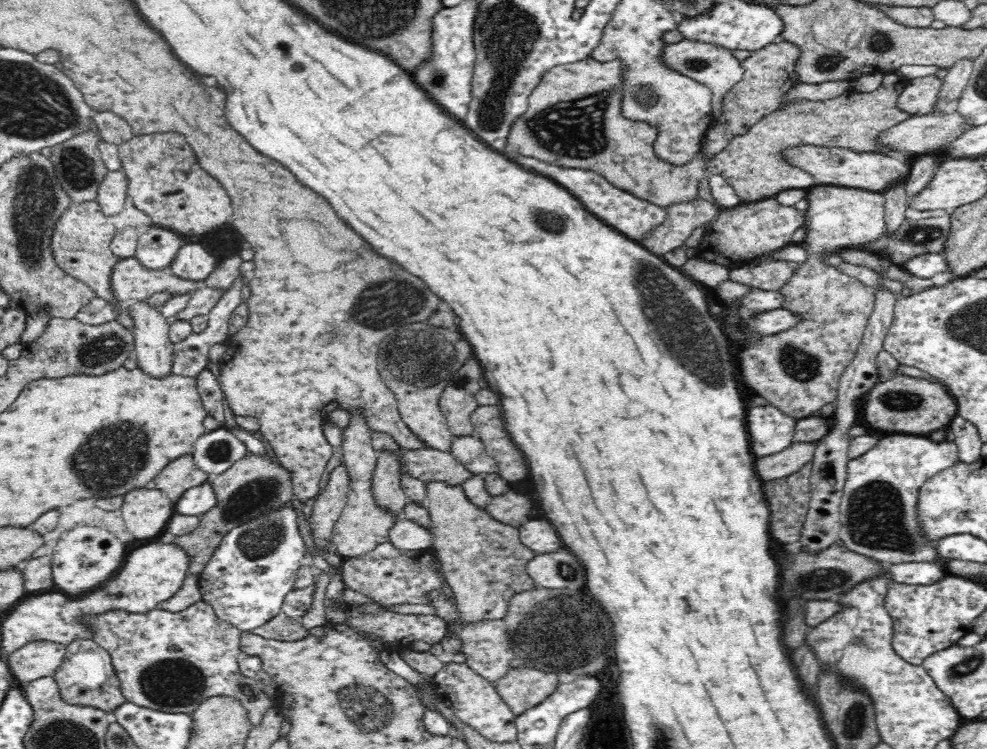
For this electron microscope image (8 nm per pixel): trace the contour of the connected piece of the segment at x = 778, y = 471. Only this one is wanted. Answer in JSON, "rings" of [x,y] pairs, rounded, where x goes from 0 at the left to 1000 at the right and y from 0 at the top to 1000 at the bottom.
{"rings":[[[802,590],[798,598],[786,606],[768,611],[767,634],[775,644],[810,630],[816,619],[823,617],[827,594],[827,590]]]}

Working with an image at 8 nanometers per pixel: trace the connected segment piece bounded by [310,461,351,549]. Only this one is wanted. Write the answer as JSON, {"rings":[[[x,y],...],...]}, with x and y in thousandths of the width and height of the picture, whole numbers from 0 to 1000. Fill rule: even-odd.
{"rings":[[[347,615],[334,630],[326,661],[318,670],[314,697],[317,721],[323,733],[330,721],[335,721],[338,700],[344,692],[353,668],[355,642],[353,626]]]}

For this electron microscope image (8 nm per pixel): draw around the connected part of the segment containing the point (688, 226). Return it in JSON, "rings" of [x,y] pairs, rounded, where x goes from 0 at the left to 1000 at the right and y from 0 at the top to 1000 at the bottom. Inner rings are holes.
{"rings":[[[713,266],[703,272],[685,272],[676,278],[677,291],[650,323],[657,334],[669,342],[693,327],[697,316],[711,299],[722,296],[728,278]]]}

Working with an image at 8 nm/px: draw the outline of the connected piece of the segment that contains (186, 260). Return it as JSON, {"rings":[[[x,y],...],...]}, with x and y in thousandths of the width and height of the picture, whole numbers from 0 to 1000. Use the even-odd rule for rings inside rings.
{"rings":[[[201,324],[184,327],[175,350],[170,355],[178,368],[206,375],[219,359],[221,350]]]}

